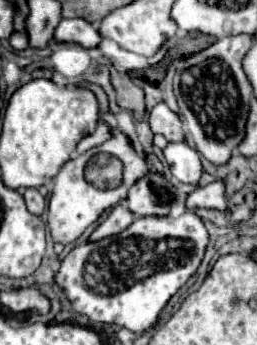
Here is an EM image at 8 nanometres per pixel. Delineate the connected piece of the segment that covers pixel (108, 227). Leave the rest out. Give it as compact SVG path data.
M117 204L111 214L93 230L93 234L89 236L89 240L103 240L107 236L113 236L113 234L119 234L121 230L125 230L131 222L135 220L135 216L127 210L127 206L123 204Z

